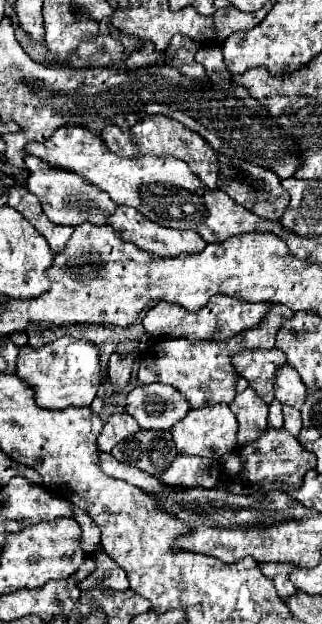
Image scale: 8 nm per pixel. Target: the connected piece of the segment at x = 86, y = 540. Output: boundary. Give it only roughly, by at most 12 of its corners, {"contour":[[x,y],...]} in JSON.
{"contour":[[75,506],[75,520],[81,524],[81,546],[87,554],[99,546],[99,528]]}

